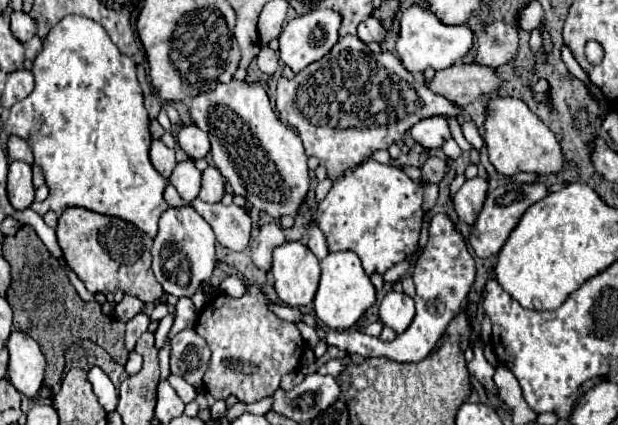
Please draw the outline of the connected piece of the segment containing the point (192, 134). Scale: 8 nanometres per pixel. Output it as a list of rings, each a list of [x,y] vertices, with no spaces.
[[[195,124],[191,126],[183,126],[181,132],[177,134],[177,142],[179,146],[185,150],[185,154],[191,158],[191,160],[197,160],[197,158],[205,158],[207,152],[209,152],[209,138],[207,138],[207,132],[199,130]]]

